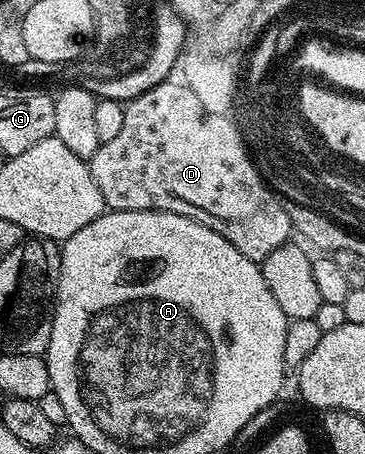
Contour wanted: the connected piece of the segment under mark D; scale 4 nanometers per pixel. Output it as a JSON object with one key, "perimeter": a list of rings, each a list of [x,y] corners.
{"perimeter":[[[169,79],[127,102],[124,106],[126,120],[118,136],[103,142],[90,158],[94,183],[98,183],[98,191],[102,191],[102,199],[109,210],[157,209],[174,215],[186,215],[186,219],[194,219],[202,223],[202,227],[218,231],[218,235],[238,247],[246,259],[259,263],[266,203],[273,191],[258,171],[253,171],[245,161],[240,141],[225,114],[216,114],[218,121],[208,121],[212,119],[212,113],[209,117],[204,115],[206,107],[194,103],[198,98],[186,84]]]}

